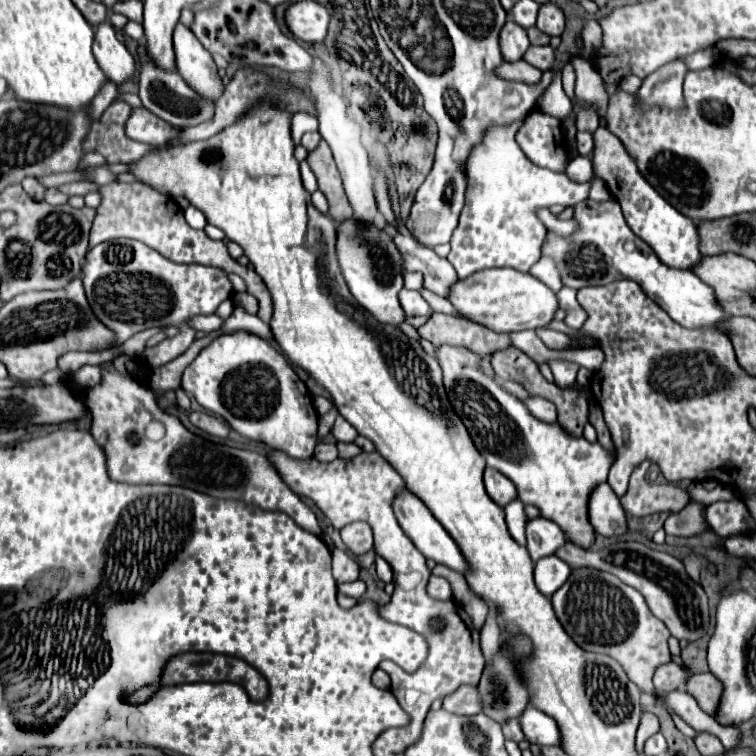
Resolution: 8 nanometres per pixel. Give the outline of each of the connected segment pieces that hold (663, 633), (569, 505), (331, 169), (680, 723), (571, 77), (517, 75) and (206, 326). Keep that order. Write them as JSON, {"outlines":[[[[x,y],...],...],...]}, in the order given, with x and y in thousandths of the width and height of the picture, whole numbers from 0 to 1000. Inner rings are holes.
{"outlines":[[[[759,751],[751,772],[728,791],[730,804],[751,836],[751,841],[772,860],[796,862],[817,873],[831,897],[857,918],[865,931],[876,931],[876,918],[865,910],[862,894],[873,878],[884,878],[884,844],[886,836],[876,820],[870,820],[852,788],[836,775],[828,775],[823,767],[815,767],[807,757],[794,757],[786,751]]],[[[582,458],[577,460],[577,474],[587,492],[593,529],[614,556],[643,614],[680,638],[693,667],[709,669],[720,685],[735,690],[743,704],[749,704],[754,717],[778,728],[788,714],[788,704],[778,688],[778,651],[802,635],[812,603],[791,585],[780,587],[772,579],[749,574],[738,561],[709,556],[696,542],[693,532],[664,516],[656,503],[632,489],[632,468],[606,458]]],[[[429,185],[421,190],[421,196],[413,204],[407,204],[407,220],[413,222],[413,228],[421,235],[421,251],[434,262],[437,288],[447,296],[450,296],[450,291],[460,291],[460,286],[466,286],[466,278],[460,272],[460,262],[452,249],[447,222],[442,217],[439,198],[434,196],[434,190]]],[[[886,939],[886,947],[889,947],[889,952],[892,952],[894,963],[897,963],[897,966],[899,966],[905,974],[910,974],[910,976],[915,976],[915,979],[921,976],[921,966],[918,966],[915,960],[910,960],[910,958],[907,958],[907,955],[905,955],[905,952],[897,947],[897,944],[892,944],[892,942]]],[[[749,85],[749,87],[743,90],[743,111],[746,111],[749,124],[751,124],[757,132],[762,132],[762,130],[759,130],[759,106],[762,106],[759,90],[757,90],[757,85]]],[[[693,79],[685,82],[664,82],[661,90],[656,90],[656,101],[677,108],[696,108],[696,111],[709,111],[717,101],[717,95],[706,87],[701,87]]],[[[286,415],[280,418],[257,418],[254,423],[249,423],[249,429],[254,429],[254,434],[259,434],[262,439],[270,439],[270,442],[278,442],[283,437],[291,437],[294,431],[294,421],[288,421]]]]}

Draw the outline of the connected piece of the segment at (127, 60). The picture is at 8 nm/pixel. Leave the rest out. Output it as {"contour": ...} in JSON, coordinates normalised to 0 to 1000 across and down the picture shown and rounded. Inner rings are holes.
{"contour":[[[146,29],[130,32],[122,63],[124,63],[124,74],[132,85],[132,90],[138,90],[140,101],[148,108],[153,108],[156,114],[177,98],[180,82],[177,82],[175,71],[167,66],[167,61],[161,56],[156,56],[156,50],[151,45],[151,34]]]}

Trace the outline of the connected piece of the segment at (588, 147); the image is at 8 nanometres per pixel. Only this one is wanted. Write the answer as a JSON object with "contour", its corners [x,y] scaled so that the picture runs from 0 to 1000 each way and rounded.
{"contour":[[[765,175],[765,177],[762,177],[762,188],[765,188],[765,201],[767,201],[767,206],[775,206],[778,201],[783,201],[783,193],[786,193],[783,177],[778,177],[778,175]]]}

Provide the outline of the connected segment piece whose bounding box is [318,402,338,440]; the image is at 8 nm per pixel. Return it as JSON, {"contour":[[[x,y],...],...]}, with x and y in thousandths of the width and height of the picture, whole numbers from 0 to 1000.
{"contour":[[[439,532],[439,545],[434,550],[423,550],[423,558],[421,558],[421,582],[426,582],[429,577],[437,574],[437,566],[439,566],[444,550],[447,550],[447,542],[444,542],[444,537]]]}

